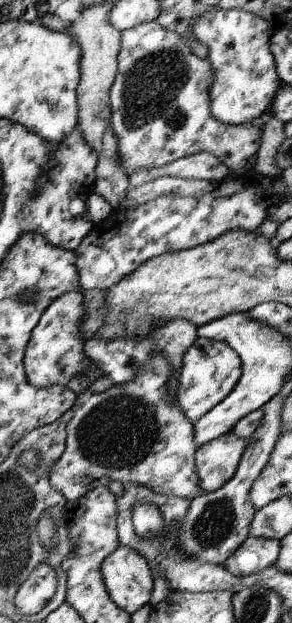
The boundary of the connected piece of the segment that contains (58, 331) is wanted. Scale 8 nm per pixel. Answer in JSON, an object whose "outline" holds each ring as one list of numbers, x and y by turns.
{"outline":[[79,291,60,295,41,315,24,354,24,368,28,379,38,388,50,389,53,386,66,388,67,383,77,375,87,377,91,383,103,376,101,368,85,353,85,339,79,331,83,315,85,305,83,293]]}

